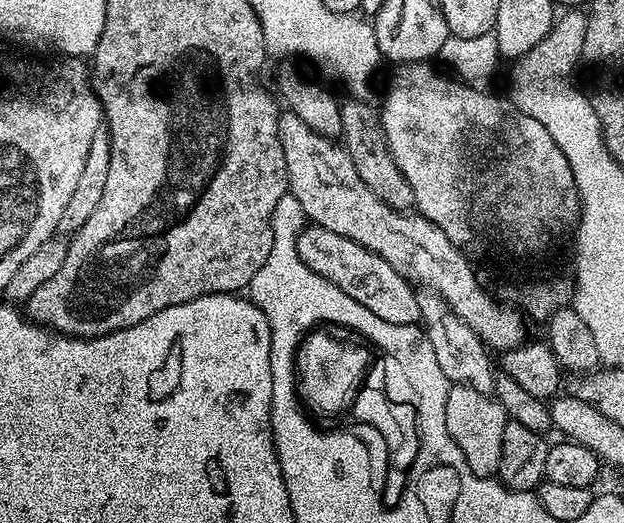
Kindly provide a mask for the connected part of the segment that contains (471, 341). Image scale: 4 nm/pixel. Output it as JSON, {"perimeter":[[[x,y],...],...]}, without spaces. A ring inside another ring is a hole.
{"perimeter":[[[429,291],[419,292],[418,306],[422,316],[420,324],[428,339],[432,339],[432,348],[436,354],[436,363],[440,363],[440,371],[444,371],[444,375],[453,384],[467,385],[481,393],[493,394],[496,371],[490,363],[492,353],[478,338],[476,331],[472,331],[472,327],[468,327],[468,323],[464,323],[464,319],[460,319],[460,315],[456,315],[456,311],[452,311],[452,307],[448,307],[448,303],[444,303],[440,295]]]}

